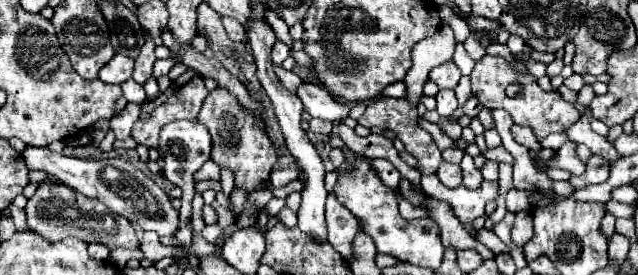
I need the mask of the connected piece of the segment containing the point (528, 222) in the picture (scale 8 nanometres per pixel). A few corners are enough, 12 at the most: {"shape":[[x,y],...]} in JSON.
{"shape":[[516,212],[510,238],[524,246],[532,238],[532,216]]}

